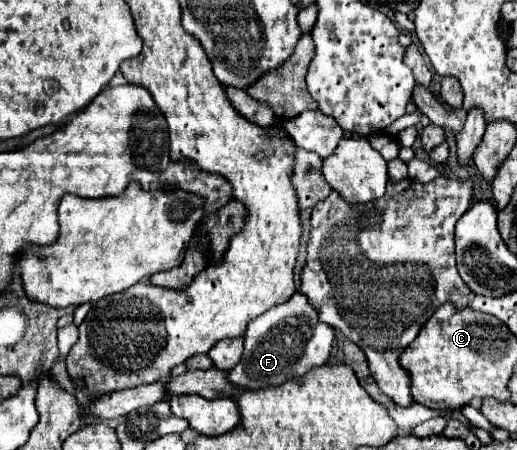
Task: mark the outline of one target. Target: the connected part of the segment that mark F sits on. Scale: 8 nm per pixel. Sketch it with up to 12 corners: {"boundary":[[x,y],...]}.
{"boundary":[[307,296],[247,326],[227,372],[239,390],[299,378],[329,360],[333,328]]}

